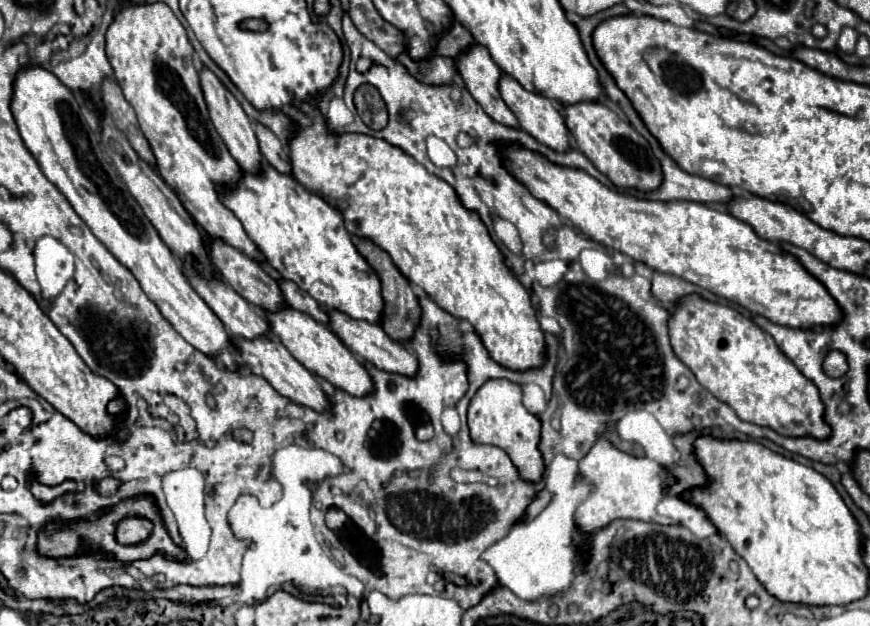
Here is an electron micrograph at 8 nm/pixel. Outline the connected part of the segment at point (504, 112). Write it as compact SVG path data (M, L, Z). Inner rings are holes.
M484 46L470 48L468 54L460 54L456 58L456 66L460 70L460 76L468 88L468 92L474 96L474 100L484 108L484 112L496 120L498 124L504 124L508 128L520 128L516 116L512 110L504 104L498 84L502 78L500 66L492 60L488 50Z

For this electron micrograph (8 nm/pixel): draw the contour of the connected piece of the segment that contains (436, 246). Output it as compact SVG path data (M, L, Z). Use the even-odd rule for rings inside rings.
M310 112L310 116L314 118L314 124L304 128L298 138L288 144L294 178L310 192L320 194L334 208L340 208L346 230L356 236L362 234L384 248L398 270L412 284L426 290L442 310L468 320L474 332L480 332L480 340L484 340L484 348L488 348L492 360L516 372L544 364L548 352L544 352L544 332L538 322L538 310L532 306L530 292L506 266L504 254L490 238L480 216L476 216L474 210L466 210L460 200L456 200L456 190L386 140L366 134L328 134L322 114Z

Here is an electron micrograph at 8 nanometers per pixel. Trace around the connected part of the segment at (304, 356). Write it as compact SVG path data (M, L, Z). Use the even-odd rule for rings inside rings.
M294 308L266 314L266 318L270 322L272 334L276 334L282 340L282 344L292 352L292 356L296 356L300 360L300 364L304 364L310 372L316 372L318 376L328 380L338 390L344 390L352 396L362 398L362 396L372 394L370 372L366 370L366 366L362 362L356 360L356 356L346 348L346 344L336 336L336 332L332 328L312 320L308 314L298 312Z

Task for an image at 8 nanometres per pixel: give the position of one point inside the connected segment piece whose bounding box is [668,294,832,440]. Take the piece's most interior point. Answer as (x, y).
(736, 360)

